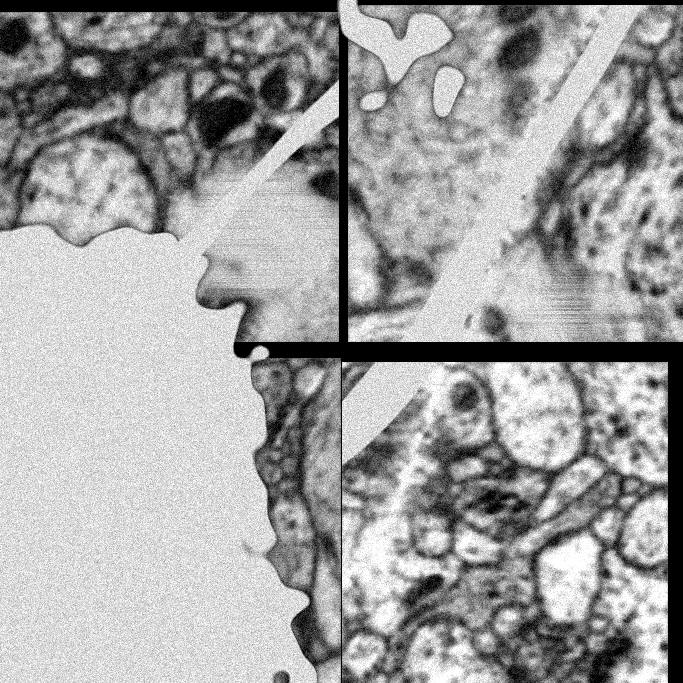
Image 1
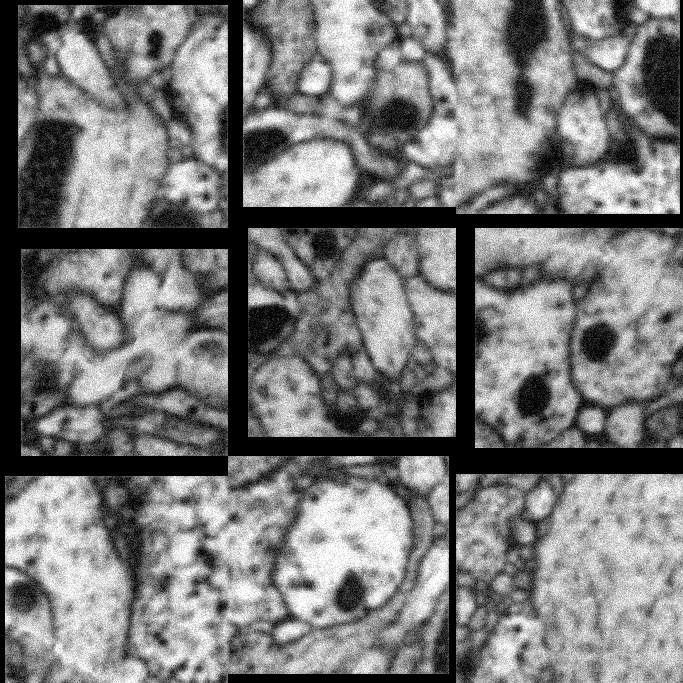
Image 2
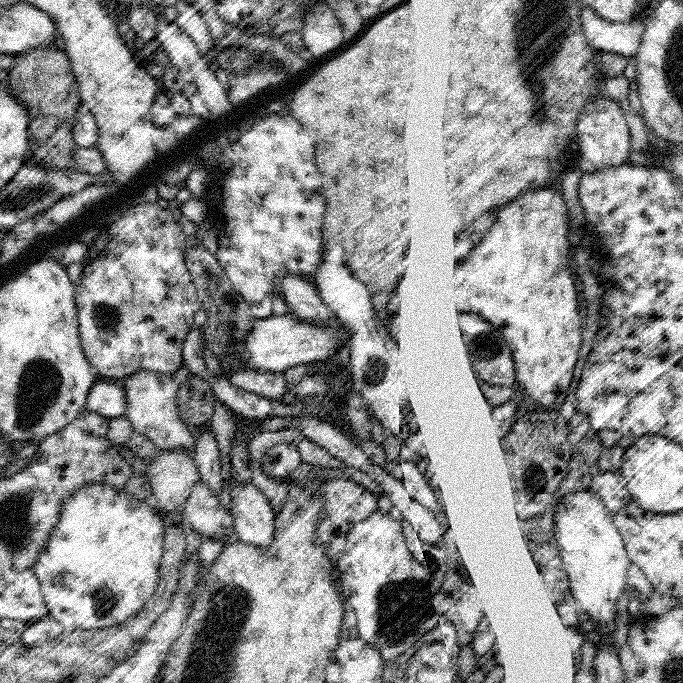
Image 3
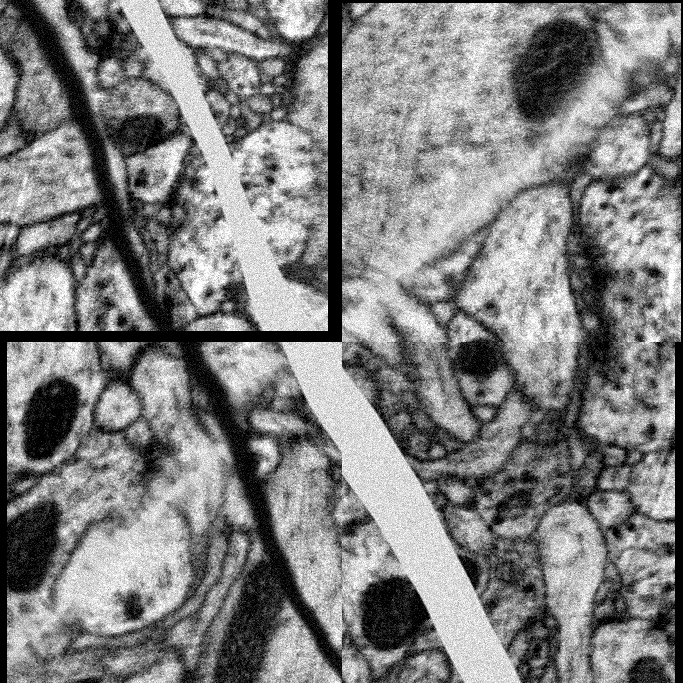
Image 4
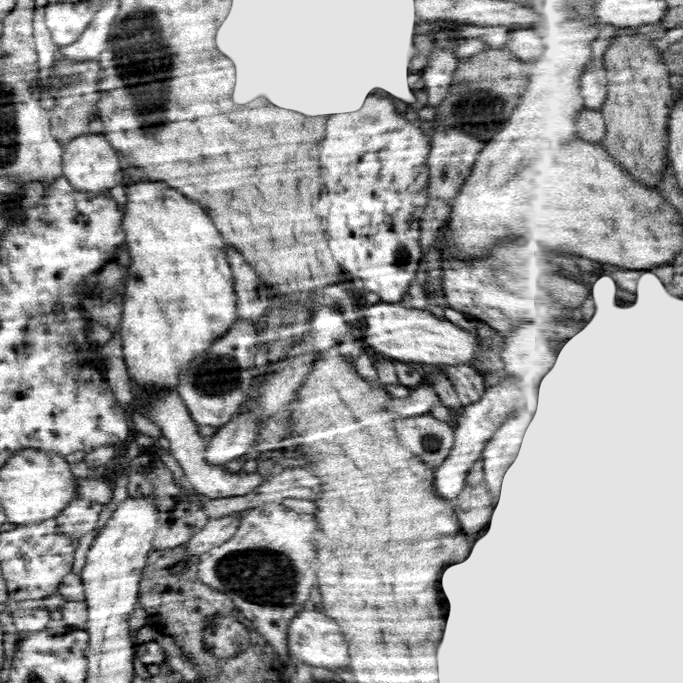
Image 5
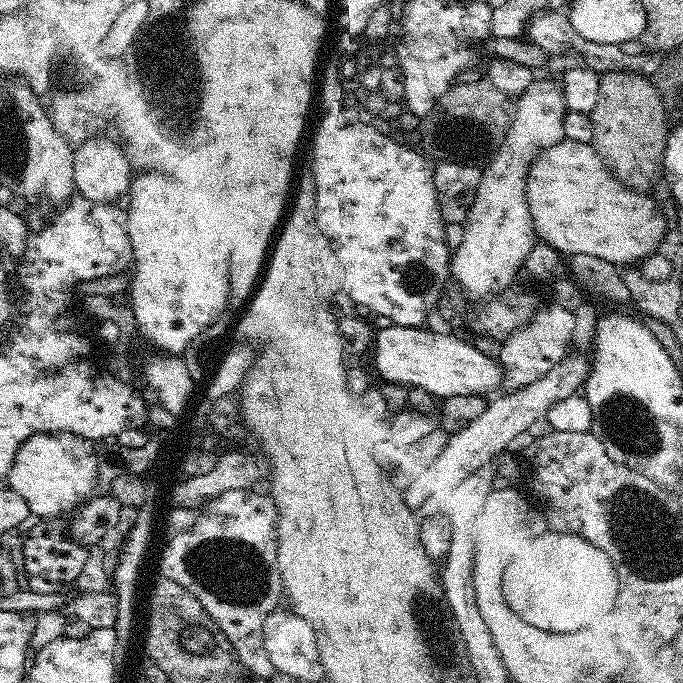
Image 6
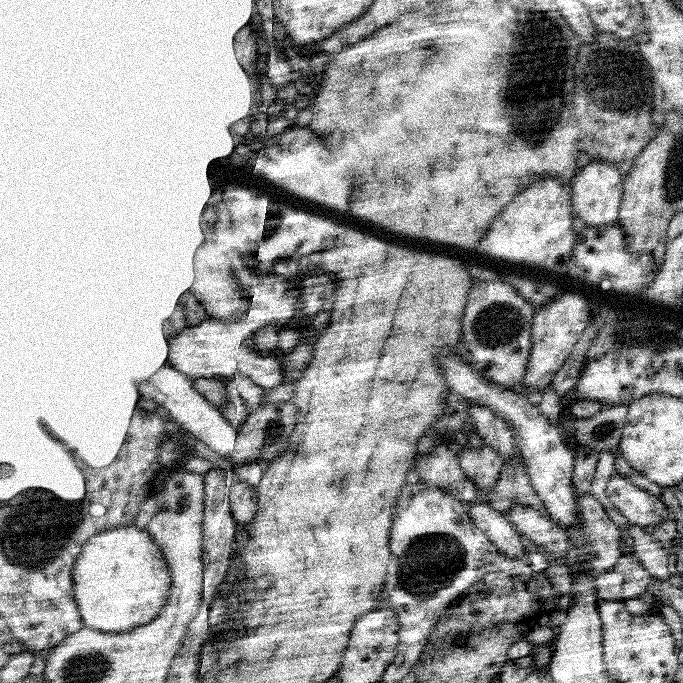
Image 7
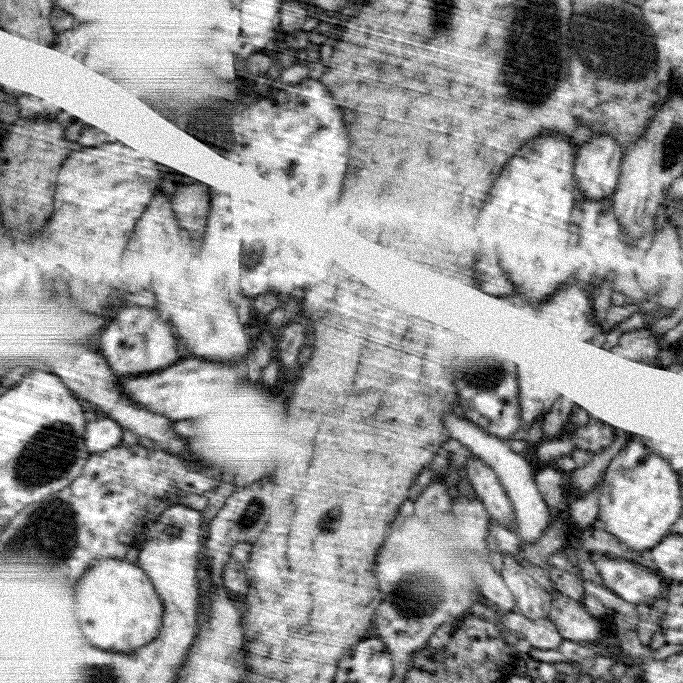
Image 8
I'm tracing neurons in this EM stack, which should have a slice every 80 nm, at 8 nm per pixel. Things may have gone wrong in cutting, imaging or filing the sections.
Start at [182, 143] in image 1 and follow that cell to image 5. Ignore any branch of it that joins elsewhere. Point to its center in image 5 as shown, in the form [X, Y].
[473, 507]

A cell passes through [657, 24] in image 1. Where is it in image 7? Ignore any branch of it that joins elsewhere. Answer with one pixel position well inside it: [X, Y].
[579, 19]

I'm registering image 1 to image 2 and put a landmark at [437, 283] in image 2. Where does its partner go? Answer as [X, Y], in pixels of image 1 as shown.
[637, 554]

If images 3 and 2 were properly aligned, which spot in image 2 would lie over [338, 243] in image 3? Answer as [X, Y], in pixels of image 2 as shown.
[147, 278]

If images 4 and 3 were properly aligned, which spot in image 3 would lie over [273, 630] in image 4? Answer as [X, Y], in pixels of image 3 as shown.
[237, 645]

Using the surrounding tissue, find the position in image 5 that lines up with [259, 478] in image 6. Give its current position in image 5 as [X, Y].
[292, 498]

